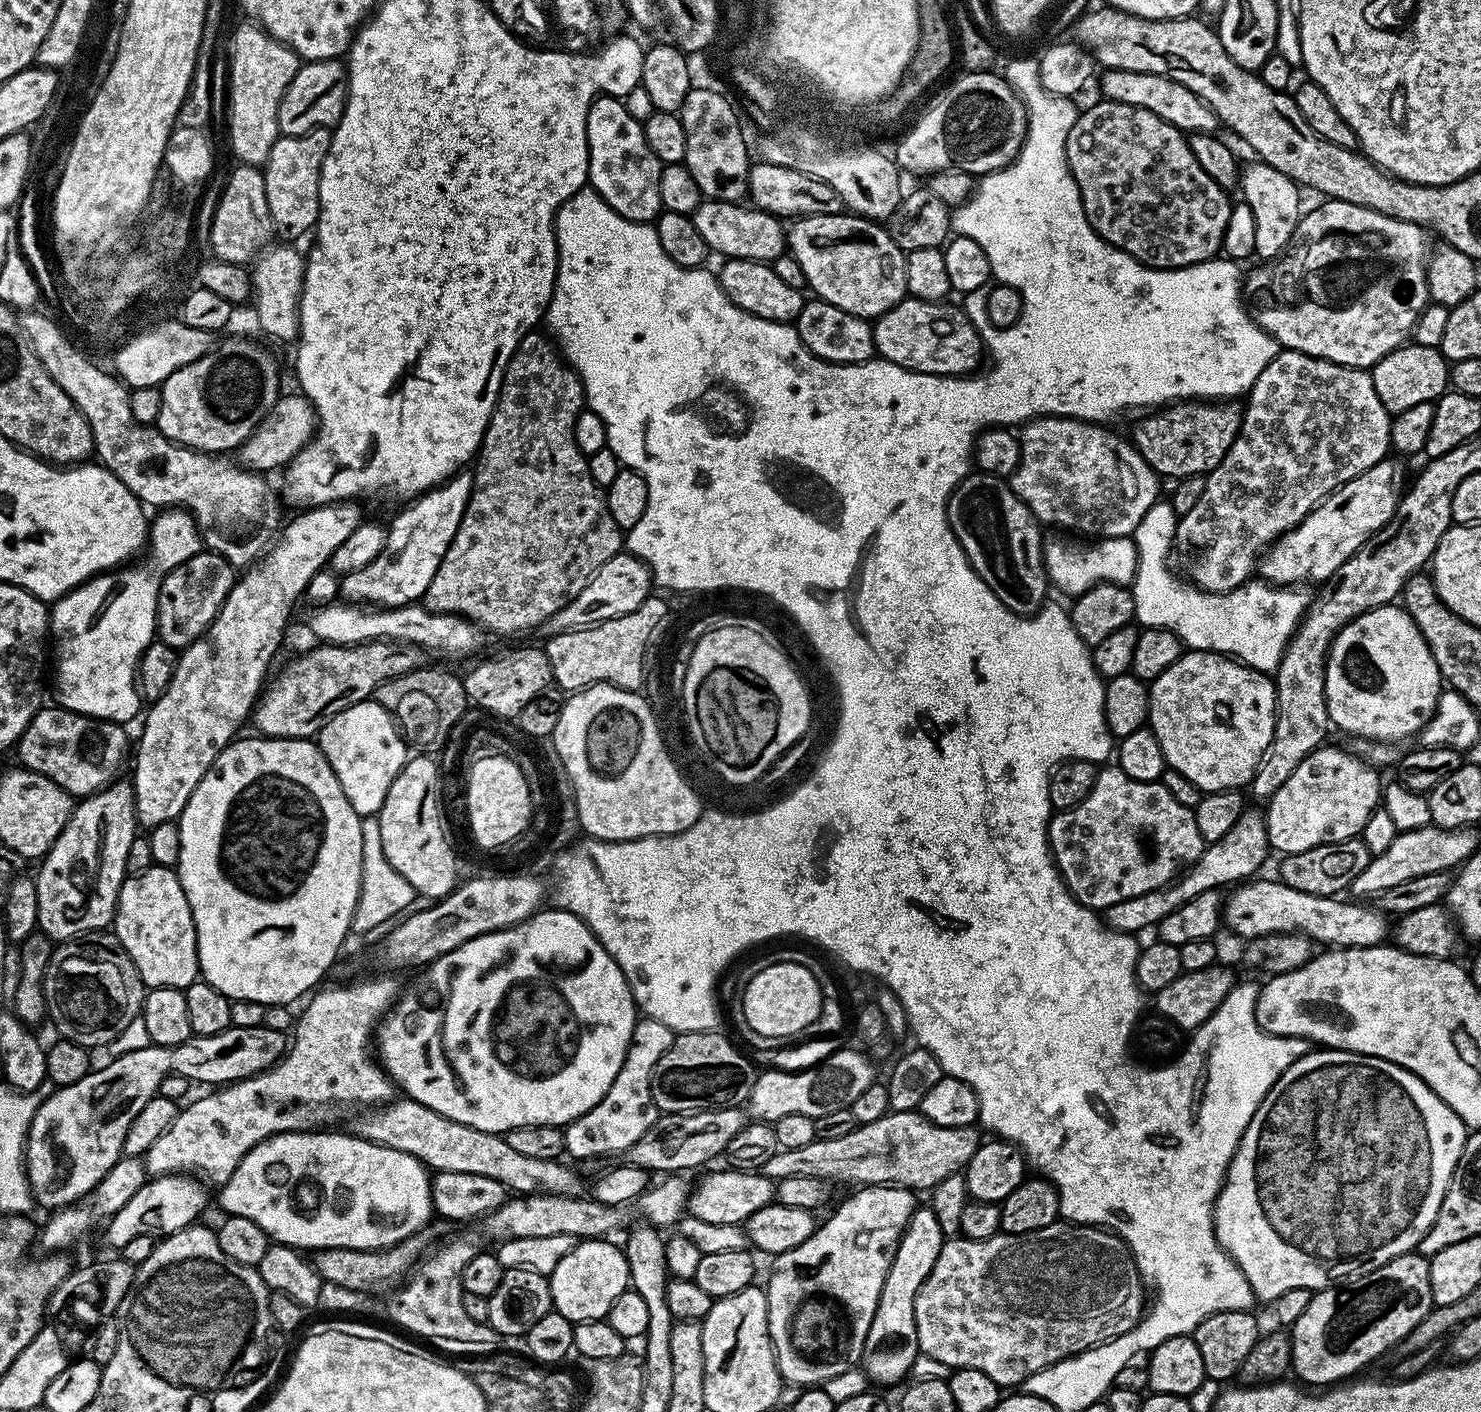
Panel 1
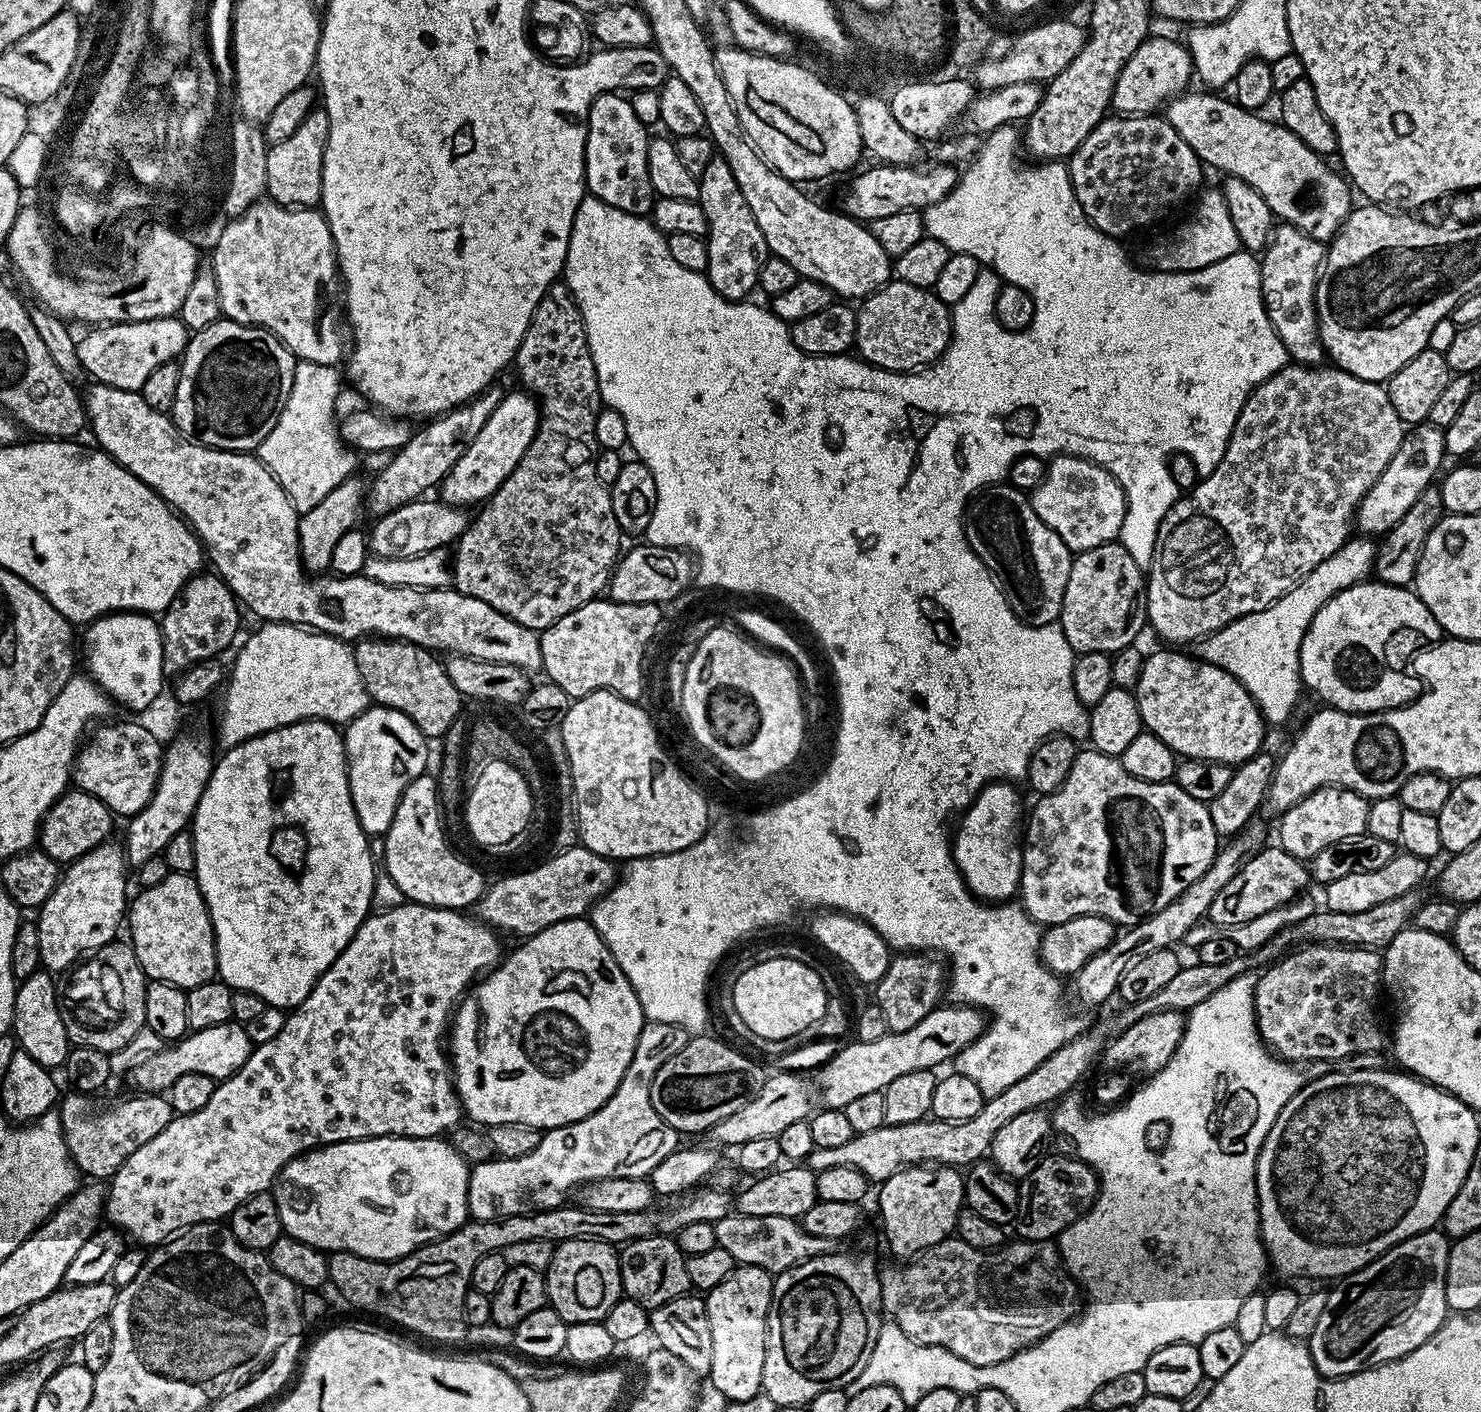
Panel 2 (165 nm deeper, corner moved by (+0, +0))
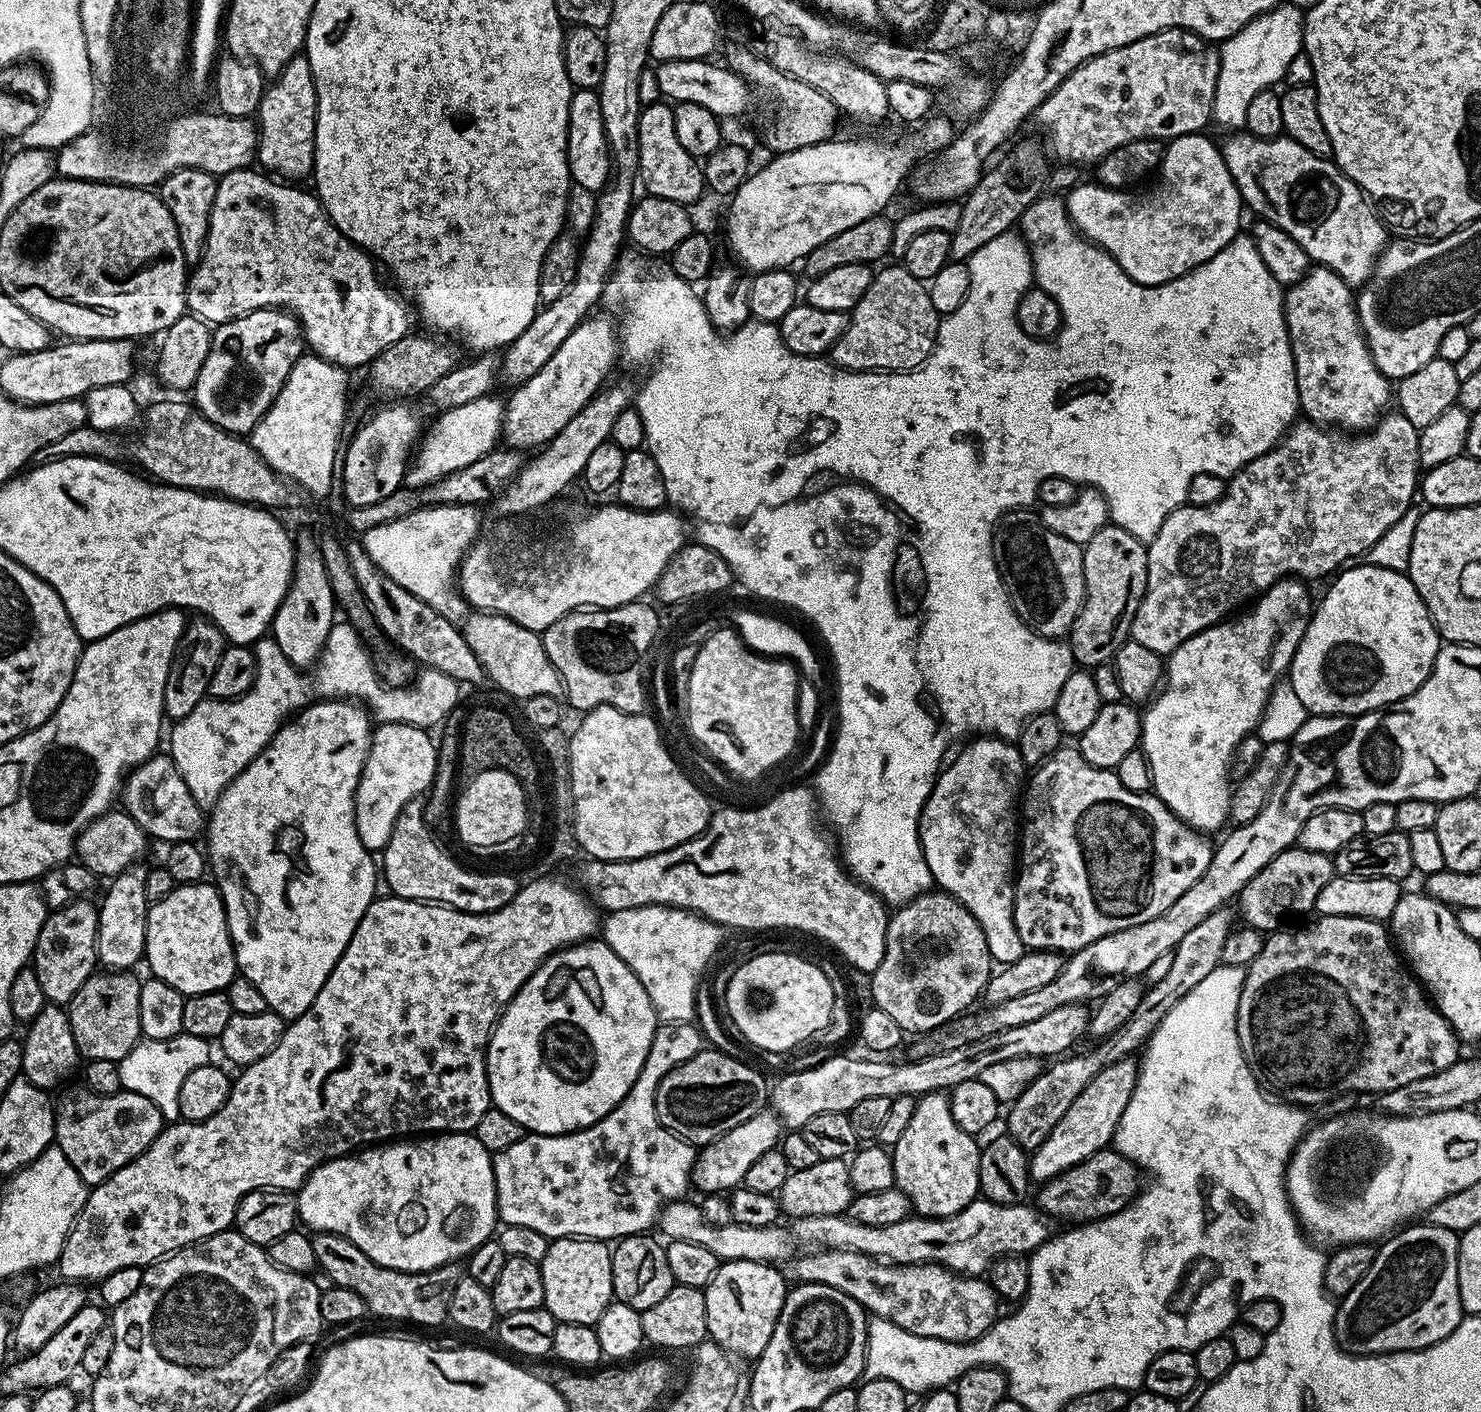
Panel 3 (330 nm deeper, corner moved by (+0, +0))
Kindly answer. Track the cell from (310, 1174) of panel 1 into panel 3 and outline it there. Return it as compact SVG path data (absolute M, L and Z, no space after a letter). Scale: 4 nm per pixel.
M446 1132L443 1134L428 1134L423 1138L404 1138L399 1142L384 1142L379 1146L368 1146L359 1154L338 1156L335 1160L325 1160L304 1179L304 1184L295 1193L296 1214L299 1223L313 1233L329 1232L335 1236L346 1238L362 1250L374 1262L399 1272L429 1272L440 1268L443 1264L463 1261L482 1242L486 1242L497 1231L498 1217L496 1214L496 1187L494 1186L493 1153L478 1142L472 1132Z

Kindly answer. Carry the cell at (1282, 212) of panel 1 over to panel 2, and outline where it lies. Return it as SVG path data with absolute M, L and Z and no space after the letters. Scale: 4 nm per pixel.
M1280 222L1273 227L1270 243L1258 260L1264 309L1289 357L1297 364L1320 366L1326 360L1316 318L1316 283L1324 267L1325 251L1321 241L1307 236L1301 228Z

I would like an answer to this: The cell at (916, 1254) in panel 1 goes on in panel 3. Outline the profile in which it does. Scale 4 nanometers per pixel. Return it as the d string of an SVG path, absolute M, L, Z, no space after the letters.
M931 1092L917 1099L914 1115L891 1153L896 1175L895 1187L906 1193L919 1215L933 1218L953 1216L981 1195L981 1145L976 1144L976 1140L973 1133L962 1130L962 1126L954 1122L945 1093Z

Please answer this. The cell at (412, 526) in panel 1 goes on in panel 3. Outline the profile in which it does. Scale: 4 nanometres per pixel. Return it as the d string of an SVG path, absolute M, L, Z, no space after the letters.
M589 315L580 325L570 334L558 350L554 351L553 357L532 378L515 389L512 397L506 400L504 409L504 423L502 440L507 447L513 450L539 449L548 443L582 410L592 401L593 396L605 387L608 375L612 372L616 360L618 364L618 328L614 323L611 324L604 316Z

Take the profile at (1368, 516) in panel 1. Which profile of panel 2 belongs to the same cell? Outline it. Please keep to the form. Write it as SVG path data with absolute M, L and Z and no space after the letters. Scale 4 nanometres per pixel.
M1427 422L1415 425L1405 435L1402 446L1398 446L1398 454L1390 458L1390 466L1382 470L1378 482L1374 482L1374 486L1370 486L1370 490L1360 499L1354 517L1355 527L1361 528L1361 533L1371 534L1376 538L1383 537L1406 514L1406 510L1410 510L1410 506L1418 502L1422 493L1433 487L1443 460L1446 460L1444 429L1436 428Z

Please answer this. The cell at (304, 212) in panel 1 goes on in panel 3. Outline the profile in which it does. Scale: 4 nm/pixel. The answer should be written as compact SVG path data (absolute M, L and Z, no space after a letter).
M295 56L265 87L258 109L258 131L258 164L265 173L275 174L288 182L300 182L303 176L313 175L316 166L316 83L307 56Z

